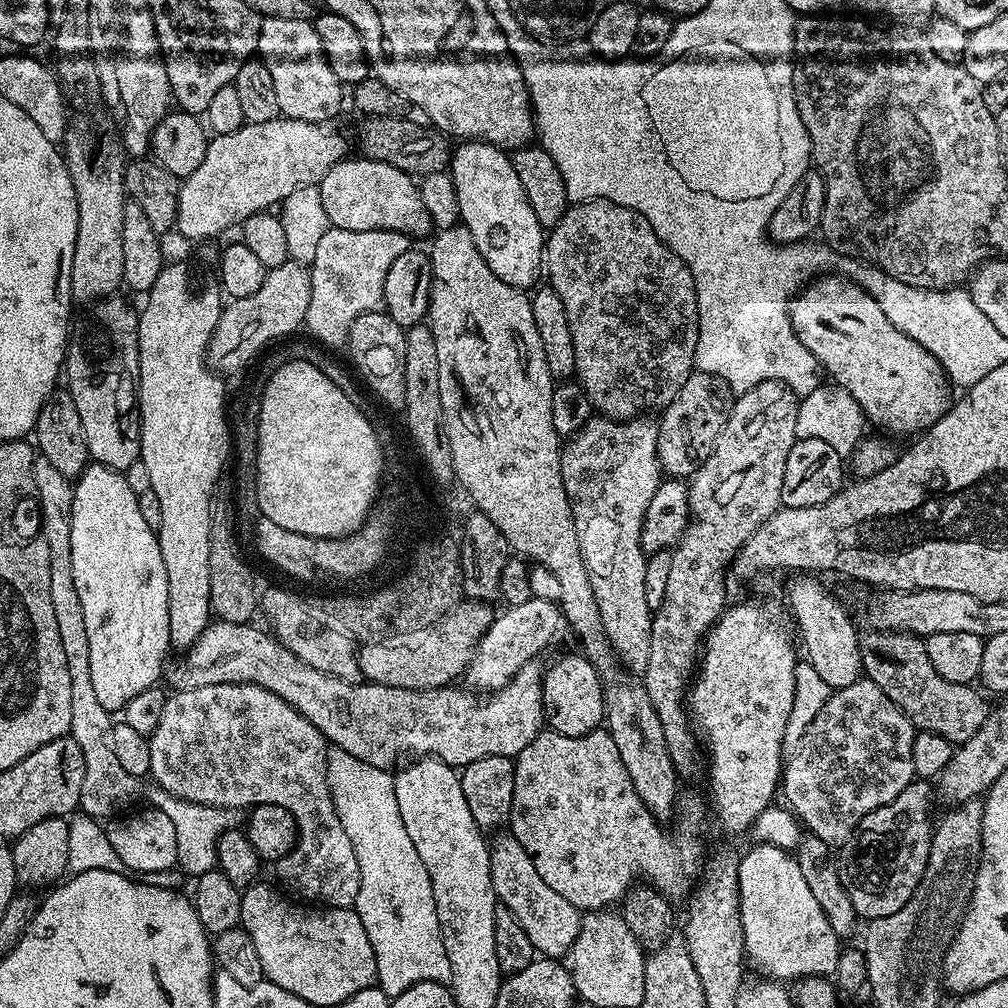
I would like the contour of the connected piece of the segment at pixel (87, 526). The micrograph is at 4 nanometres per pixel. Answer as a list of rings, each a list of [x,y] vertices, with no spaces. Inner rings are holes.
[[[89,463],[82,475],[77,476],[72,490],[72,521],[70,522],[70,562],[74,570],[74,590],[78,592],[78,602],[82,604],[82,615],[86,618],[86,638],[90,638],[90,679],[94,685],[94,695],[110,714],[121,711],[132,698],[157,683],[164,659],[170,653],[170,614],[168,613],[168,583],[166,582],[166,562],[162,562],[160,537],[150,530],[142,518],[140,498],[130,490],[123,474],[107,468],[105,464]]]

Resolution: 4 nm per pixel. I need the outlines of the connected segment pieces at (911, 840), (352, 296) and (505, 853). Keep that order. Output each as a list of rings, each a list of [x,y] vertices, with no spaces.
[[[916,778],[911,784],[886,806],[866,814],[862,818],[860,827],[856,829],[852,839],[843,849],[844,857],[838,860],[838,871],[842,882],[846,886],[846,894],[850,894],[850,902],[854,902],[857,917],[865,921],[886,918],[886,914],[895,914],[918,890],[918,882],[924,876],[924,871],[930,858],[932,833],[934,824],[932,820],[932,788],[927,779]]]
[[[329,227],[318,242],[318,250],[310,257],[312,289],[304,319],[307,331],[312,331],[321,345],[343,345],[354,318],[383,309],[386,273],[394,266],[394,258],[409,248],[409,237],[402,232],[351,232]]]
[[[511,834],[500,835],[504,836],[498,837],[496,841],[493,839],[490,844],[492,849],[492,885],[496,891],[497,901],[503,907],[508,908],[510,914],[514,914],[514,918],[518,918],[522,930],[526,930],[526,938],[530,938],[530,942],[541,957],[567,957],[571,953],[572,947],[580,933],[580,925],[582,923],[580,909],[575,908],[570,902],[566,902],[566,898],[562,898],[562,894],[550,890],[550,886],[546,886],[546,882],[542,882],[542,874],[538,874],[538,870],[534,870],[534,862],[528,857],[526,850],[522,850],[522,846]]]

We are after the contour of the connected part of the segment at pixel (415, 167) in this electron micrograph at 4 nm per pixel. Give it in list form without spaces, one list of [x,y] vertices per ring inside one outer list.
[[[369,116],[363,123],[360,128],[361,157],[386,162],[398,170],[407,172],[413,178],[423,178],[435,172],[445,171],[452,163],[454,148],[449,137],[431,126],[415,124],[412,118],[395,120],[377,116]]]

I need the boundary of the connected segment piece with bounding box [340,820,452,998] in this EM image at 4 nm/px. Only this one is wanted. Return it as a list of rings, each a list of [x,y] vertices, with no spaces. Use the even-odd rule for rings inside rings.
[[[364,820],[340,821],[342,822],[342,830],[346,830],[346,838],[350,838],[350,846],[354,846],[354,858],[358,860],[358,878],[360,881],[358,882],[358,896],[354,907],[358,918],[362,920],[362,927],[366,930],[366,938],[370,940],[370,946],[374,952],[374,958],[376,959],[376,984],[378,987],[390,998],[395,998],[401,996],[406,990],[410,990],[410,986],[414,986],[418,982],[429,980],[430,982],[451,985],[450,958],[446,958],[446,950],[440,937],[438,910],[434,906],[434,886],[430,886],[430,874],[426,874],[426,866],[422,866],[422,858],[418,858],[418,850],[414,850],[414,842],[410,842],[410,834],[406,834],[406,826],[396,828],[396,824],[392,824],[388,842],[384,842],[384,846],[380,846],[380,836],[376,836],[372,826],[368,826],[370,822],[364,822]]]

